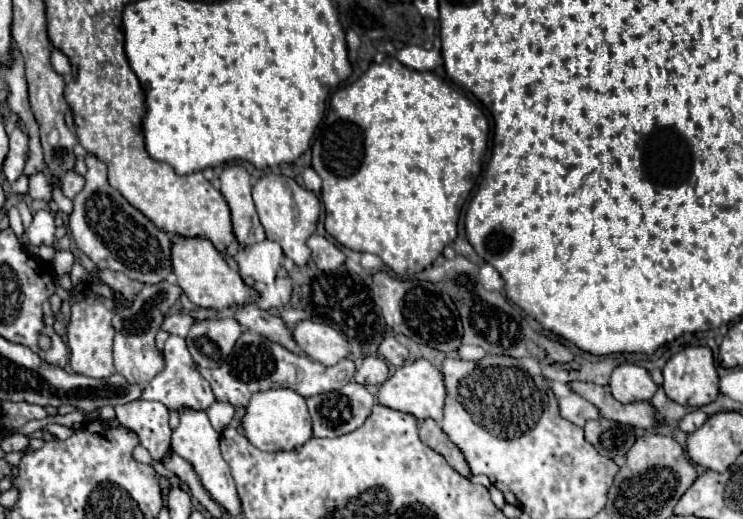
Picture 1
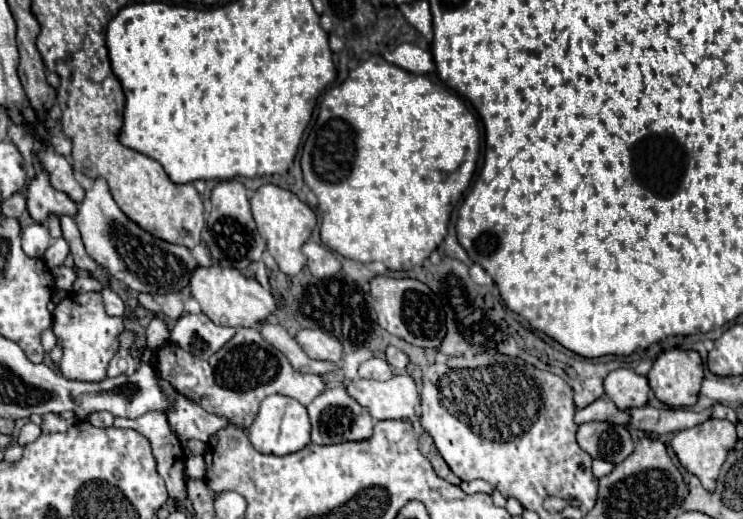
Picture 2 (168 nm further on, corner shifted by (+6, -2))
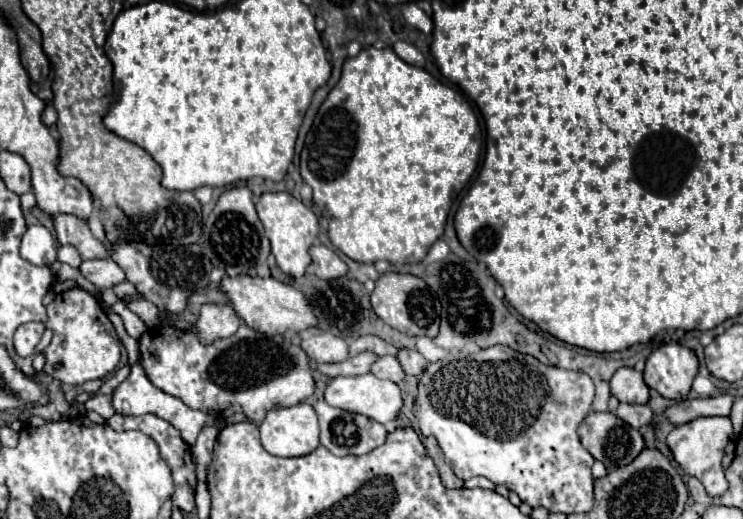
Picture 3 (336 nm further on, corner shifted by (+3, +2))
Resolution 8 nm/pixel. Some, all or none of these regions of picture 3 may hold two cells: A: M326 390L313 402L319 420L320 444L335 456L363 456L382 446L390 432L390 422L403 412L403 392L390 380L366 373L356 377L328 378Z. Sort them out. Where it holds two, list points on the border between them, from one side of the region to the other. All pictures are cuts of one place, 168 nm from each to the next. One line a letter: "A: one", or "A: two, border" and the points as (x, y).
A: two, border (321, 396), (329, 405), (348, 412), (363, 414), (388, 426)

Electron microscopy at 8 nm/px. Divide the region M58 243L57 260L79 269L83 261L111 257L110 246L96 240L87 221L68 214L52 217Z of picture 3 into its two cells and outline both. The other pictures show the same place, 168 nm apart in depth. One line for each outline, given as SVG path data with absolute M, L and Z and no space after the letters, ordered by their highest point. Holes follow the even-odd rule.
M57 214L51 220L56 228L58 245L74 246L82 261L111 257L110 246L94 238L87 221L68 214Z
M58 245L57 247L57 260L66 264L69 264L72 268L79 269L79 266L82 265L82 258L78 250L74 246Z

